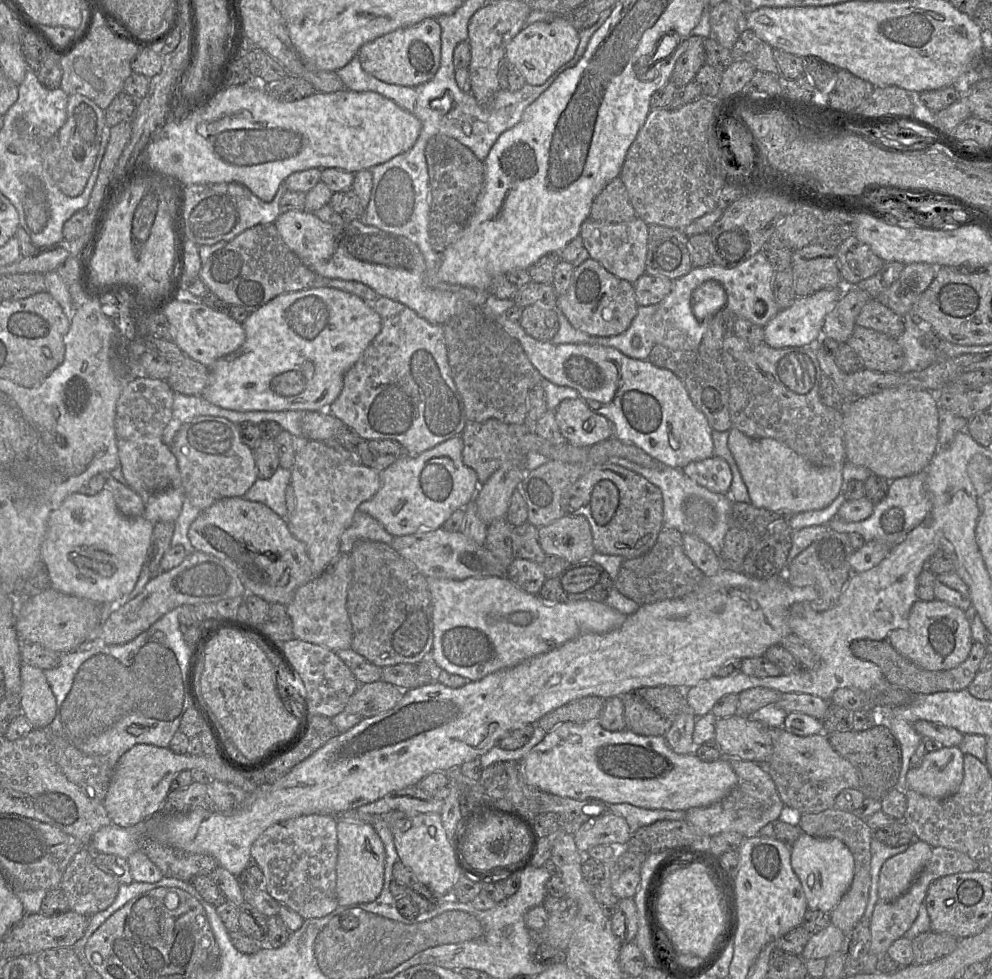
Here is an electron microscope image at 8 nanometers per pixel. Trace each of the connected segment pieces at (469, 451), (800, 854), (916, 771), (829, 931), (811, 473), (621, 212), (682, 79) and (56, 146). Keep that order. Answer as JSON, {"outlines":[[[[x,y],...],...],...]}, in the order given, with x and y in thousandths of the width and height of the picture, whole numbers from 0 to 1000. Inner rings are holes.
{"outlines":[[[[500,428],[488,431],[473,431],[465,442],[467,449],[466,469],[468,475],[477,479],[483,490],[483,496],[489,493],[502,479],[529,479],[529,468],[534,462],[529,462],[523,455],[524,446],[536,440],[536,437],[528,433],[512,433]]],[[[808,851],[797,866],[797,884],[804,895],[815,928],[838,933],[856,908],[861,894],[861,876],[844,856],[824,856]]],[[[966,763],[934,768],[913,791],[914,806],[939,815],[961,812],[971,798],[972,770]]],[[[840,944],[831,950],[819,954],[807,978],[810,982],[817,980],[833,980],[842,972],[849,971],[852,953]]],[[[744,438],[735,439],[734,458],[753,497],[756,514],[792,528],[836,517],[851,495],[848,478],[818,474],[792,455],[777,447],[759,448]]],[[[618,183],[598,204],[594,223],[596,225],[627,228],[639,224],[640,215],[626,184]]],[[[697,35],[693,40],[692,51],[681,62],[675,83],[681,89],[694,86],[711,64],[710,39]]],[[[81,96],[69,97],[65,127],[52,140],[43,143],[40,150],[40,159],[46,165],[51,182],[64,198],[70,201],[77,201],[82,198],[94,174],[95,168],[101,168],[104,161],[110,137],[111,130],[107,126],[104,111],[87,98]]]]}

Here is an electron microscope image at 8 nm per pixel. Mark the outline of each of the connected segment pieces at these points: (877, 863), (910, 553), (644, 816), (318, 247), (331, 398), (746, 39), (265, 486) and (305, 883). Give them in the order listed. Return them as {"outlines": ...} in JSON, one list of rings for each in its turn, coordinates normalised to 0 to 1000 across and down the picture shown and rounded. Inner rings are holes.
{"outlines":[[[[879,853],[877,882],[878,904],[876,909],[874,925],[869,936],[869,939],[871,939],[871,941],[874,941],[874,943],[877,943],[880,928],[886,919],[885,901],[888,885],[895,876],[913,869],[917,863],[918,862],[912,862],[903,865],[897,865],[886,860]]],[[[938,525],[922,539],[920,539],[905,557],[899,559],[896,566],[882,579],[868,585],[860,585],[844,615],[836,622],[827,625],[821,631],[808,631],[806,628],[798,626],[797,621],[794,628],[794,638],[797,647],[808,653],[814,660],[825,671],[826,678],[823,683],[805,685],[784,692],[763,693],[754,691],[747,685],[733,692],[719,691],[708,696],[701,702],[691,704],[692,722],[695,723],[702,732],[708,732],[717,725],[721,718],[730,710],[746,709],[748,706],[771,702],[784,705],[787,708],[811,708],[825,711],[833,716],[837,716],[840,708],[846,703],[862,703],[875,705],[885,698],[893,697],[887,682],[877,675],[868,674],[859,668],[859,656],[865,654],[894,654],[897,645],[913,638],[917,623],[922,614],[924,589],[933,580],[936,570],[948,561],[946,545],[943,535]]],[[[634,820],[615,821],[614,825],[616,830],[631,837],[637,851],[645,845],[658,842],[665,838],[692,837],[692,830],[688,827],[652,826]]],[[[307,215],[285,217],[276,230],[290,253],[318,279],[366,289],[381,302],[409,312],[434,331],[448,332],[470,316],[486,316],[475,313],[457,298],[432,293],[427,263],[421,251],[407,241],[370,230],[364,224],[345,230],[330,228]]],[[[324,293],[311,296],[303,296],[293,299],[285,299],[256,319],[253,319],[244,330],[247,338],[247,348],[245,352],[236,361],[225,365],[217,370],[212,377],[212,392],[209,394],[204,404],[212,412],[226,418],[236,420],[330,420],[331,416],[341,407],[346,396],[348,381],[362,368],[376,346],[383,340],[385,327],[377,317],[375,311],[364,304],[344,297],[336,293]]],[[[752,30],[736,51],[740,61],[755,63],[763,73],[786,78],[785,68],[779,58],[779,49],[761,34]]],[[[281,477],[272,488],[259,488],[245,508],[251,512],[262,513],[268,516],[288,531],[287,503],[288,497],[292,494],[292,488],[292,479]]],[[[305,832],[281,840],[270,845],[253,864],[253,875],[267,897],[267,910],[306,939],[327,937],[342,925],[340,874],[340,837],[337,832]]]]}

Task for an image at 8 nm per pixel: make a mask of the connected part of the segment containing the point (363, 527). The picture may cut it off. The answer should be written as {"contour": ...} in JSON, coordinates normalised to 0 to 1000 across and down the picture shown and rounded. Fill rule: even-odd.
{"contour":[[[360,522],[354,536],[344,547],[343,565],[353,565],[362,553],[370,552],[394,557],[396,551],[397,549],[379,530]]]}

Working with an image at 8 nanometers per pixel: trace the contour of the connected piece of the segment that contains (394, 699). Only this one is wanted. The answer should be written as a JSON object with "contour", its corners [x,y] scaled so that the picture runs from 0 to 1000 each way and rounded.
{"contour":[[[386,695],[363,699],[347,726],[364,733],[378,731],[399,721],[405,710],[405,704]]]}

